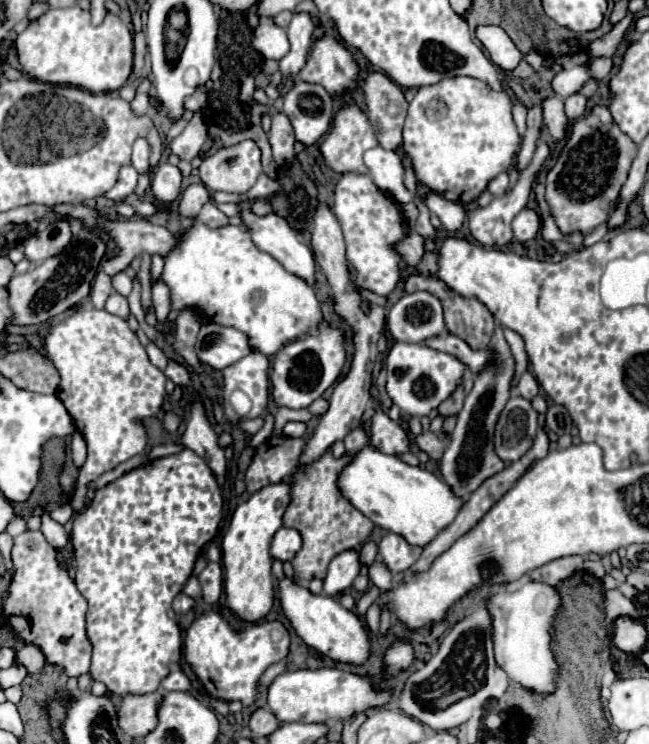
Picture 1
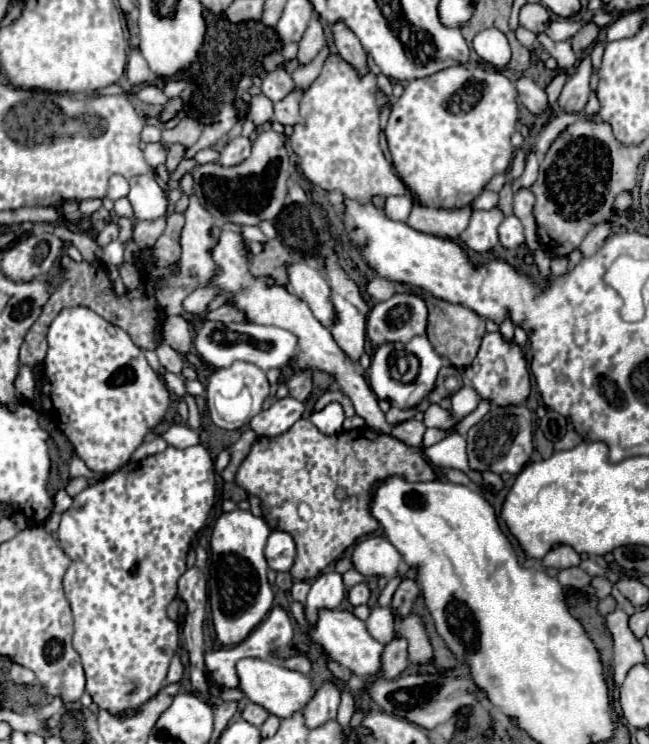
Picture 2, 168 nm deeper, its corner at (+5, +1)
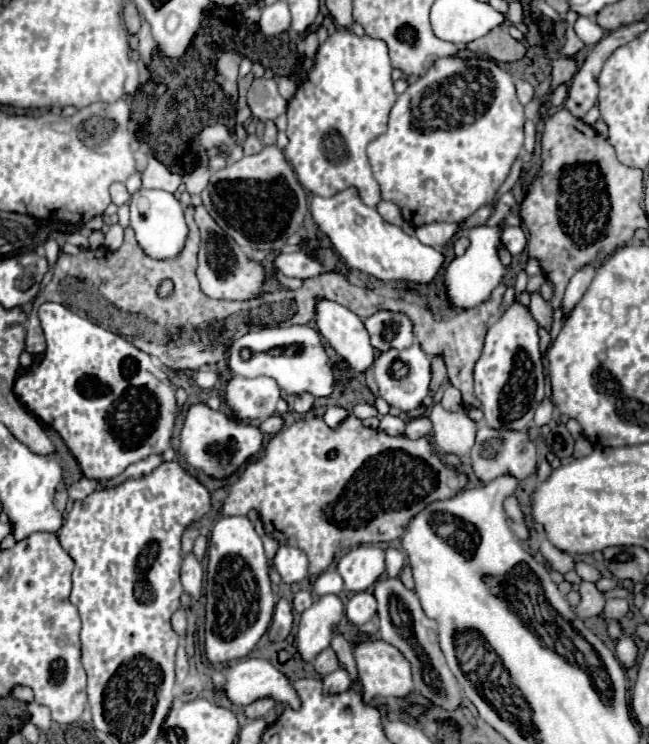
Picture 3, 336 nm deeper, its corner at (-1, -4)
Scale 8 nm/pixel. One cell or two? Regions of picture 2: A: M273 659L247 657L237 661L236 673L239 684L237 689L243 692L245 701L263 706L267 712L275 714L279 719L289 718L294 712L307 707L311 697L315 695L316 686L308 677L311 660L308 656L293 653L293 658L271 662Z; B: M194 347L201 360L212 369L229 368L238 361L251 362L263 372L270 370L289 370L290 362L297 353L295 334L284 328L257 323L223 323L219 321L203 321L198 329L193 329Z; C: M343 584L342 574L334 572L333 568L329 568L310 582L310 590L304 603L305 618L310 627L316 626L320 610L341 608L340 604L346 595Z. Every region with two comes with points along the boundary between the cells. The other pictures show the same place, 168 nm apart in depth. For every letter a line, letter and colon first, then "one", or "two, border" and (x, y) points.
A: two, border (280, 662), (290, 669), (295, 669), (307, 675)
B: one
C: one

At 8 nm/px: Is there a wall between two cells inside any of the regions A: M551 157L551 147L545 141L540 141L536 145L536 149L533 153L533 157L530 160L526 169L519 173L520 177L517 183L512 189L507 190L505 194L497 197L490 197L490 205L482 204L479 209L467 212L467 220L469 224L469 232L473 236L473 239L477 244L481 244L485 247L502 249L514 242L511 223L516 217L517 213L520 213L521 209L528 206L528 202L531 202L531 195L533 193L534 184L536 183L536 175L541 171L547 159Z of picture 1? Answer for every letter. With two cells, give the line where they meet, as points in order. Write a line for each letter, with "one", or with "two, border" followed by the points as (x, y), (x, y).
A: one

